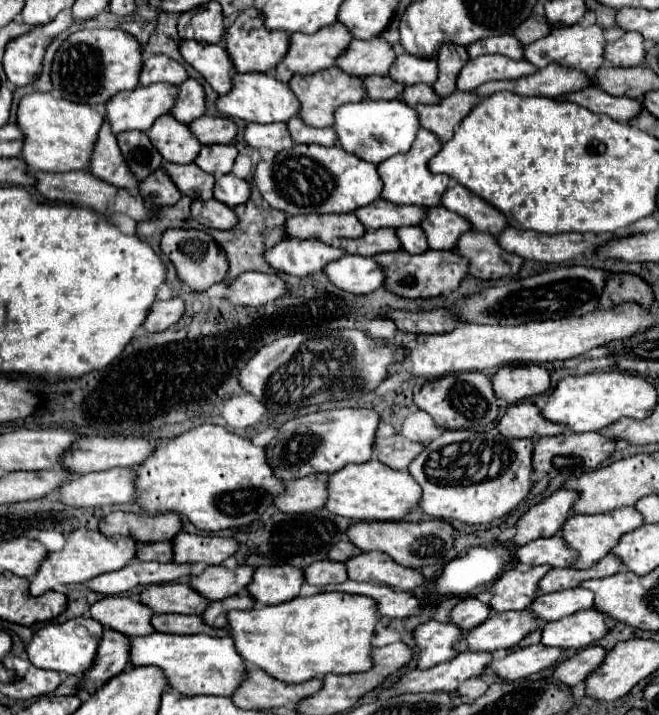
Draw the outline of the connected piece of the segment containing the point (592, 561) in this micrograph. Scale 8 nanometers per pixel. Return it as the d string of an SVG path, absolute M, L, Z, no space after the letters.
M623 507L623 509L609 511L609 513L599 513L599 515L579 515L579 513L571 515L561 531L567 545L579 553L579 559L571 567L587 569L587 567L597 565L599 559L603 559L607 553L611 553L611 547L615 547L615 543L619 543L619 539L627 531L637 529L641 525L643 525L643 517L639 515L639 511L635 511L635 507Z

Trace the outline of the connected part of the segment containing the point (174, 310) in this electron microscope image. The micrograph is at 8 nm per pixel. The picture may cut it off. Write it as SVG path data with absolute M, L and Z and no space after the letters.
M169 299L169 301L155 301L147 313L143 329L147 333L159 333L177 323L183 315L183 301Z

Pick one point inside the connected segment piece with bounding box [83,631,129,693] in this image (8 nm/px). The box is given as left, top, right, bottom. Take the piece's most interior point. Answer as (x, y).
(113, 654)

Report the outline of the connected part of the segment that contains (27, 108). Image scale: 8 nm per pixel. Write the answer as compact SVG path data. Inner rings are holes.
M55 90L25 95L17 109L17 125L23 131L23 149L19 153L19 159L25 161L33 171L65 173L87 169L101 123L101 113L87 105L71 103L57 95Z

